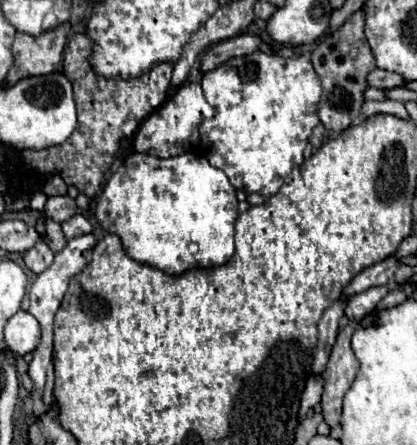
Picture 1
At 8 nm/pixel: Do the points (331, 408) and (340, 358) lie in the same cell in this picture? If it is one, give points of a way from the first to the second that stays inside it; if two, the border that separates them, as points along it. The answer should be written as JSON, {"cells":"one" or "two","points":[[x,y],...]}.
{"cells":"one","points":[[339,385]]}

